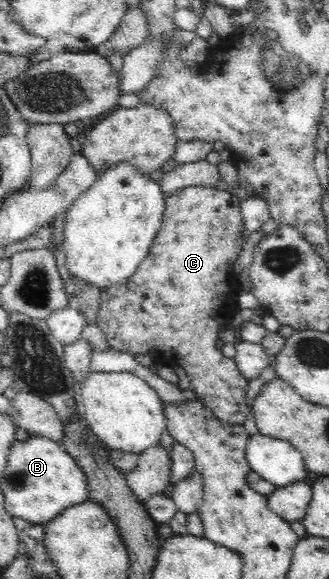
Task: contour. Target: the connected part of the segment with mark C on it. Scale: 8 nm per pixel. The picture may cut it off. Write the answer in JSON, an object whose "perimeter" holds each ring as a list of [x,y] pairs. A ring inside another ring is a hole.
{"perimeter":[[[190,186],[178,190],[177,193],[172,193],[165,197],[165,210],[161,218],[161,227],[158,229],[155,240],[150,248],[150,253],[147,254],[144,261],[140,263],[138,271],[130,278],[130,281],[124,282],[122,285],[104,289],[100,293],[99,301],[100,308],[98,317],[96,317],[96,325],[102,329],[106,340],[110,343],[111,348],[117,349],[128,354],[150,354],[154,358],[160,358],[164,363],[176,362],[177,366],[182,366],[186,370],[188,377],[192,380],[192,385],[196,397],[202,401],[202,405],[206,405],[216,417],[221,421],[233,424],[243,425],[246,422],[248,414],[251,413],[250,406],[246,404],[246,390],[248,381],[240,375],[235,362],[232,358],[225,358],[225,356],[216,348],[218,341],[218,332],[224,328],[222,325],[222,318],[233,319],[232,314],[226,312],[238,312],[236,309],[236,301],[232,296],[236,290],[240,290],[239,283],[236,281],[233,264],[238,260],[238,256],[242,256],[243,248],[246,248],[246,238],[242,238],[242,219],[240,218],[240,200],[234,195],[233,191],[222,191],[212,187]]]}

